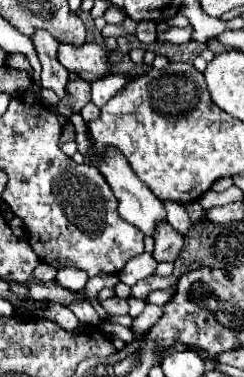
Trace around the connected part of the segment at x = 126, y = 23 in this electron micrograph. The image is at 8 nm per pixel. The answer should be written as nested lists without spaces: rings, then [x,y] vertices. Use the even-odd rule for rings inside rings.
[[[126,16],[125,20],[120,25],[106,24],[103,30],[101,30],[101,35],[104,38],[133,38],[136,35],[136,27],[137,22]]]

